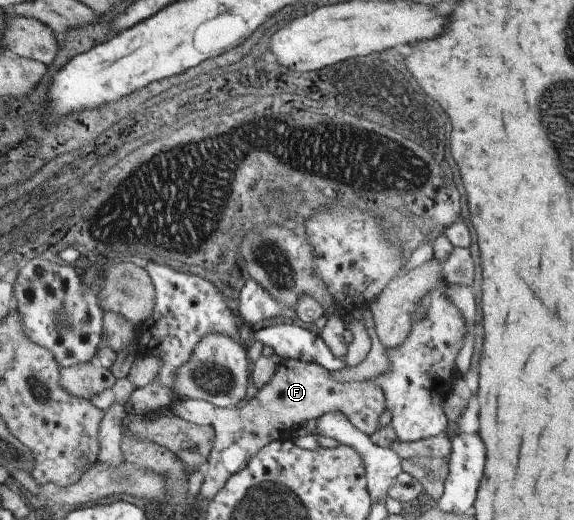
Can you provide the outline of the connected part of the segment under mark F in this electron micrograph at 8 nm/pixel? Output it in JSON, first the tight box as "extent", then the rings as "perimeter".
{"extent":[172,359,385,501],"perimeter":[[[294,359],[280,361],[273,377],[241,409],[220,408],[205,400],[183,398],[175,400],[172,412],[181,419],[199,425],[211,425],[215,439],[205,463],[204,481],[198,501],[210,501],[221,491],[234,473],[245,469],[251,458],[268,443],[281,439],[281,433],[293,425],[304,425],[307,420],[318,419],[325,412],[341,410],[348,420],[368,436],[381,427],[379,415],[385,411],[382,389],[374,381],[333,381],[329,371],[315,362]]]}

